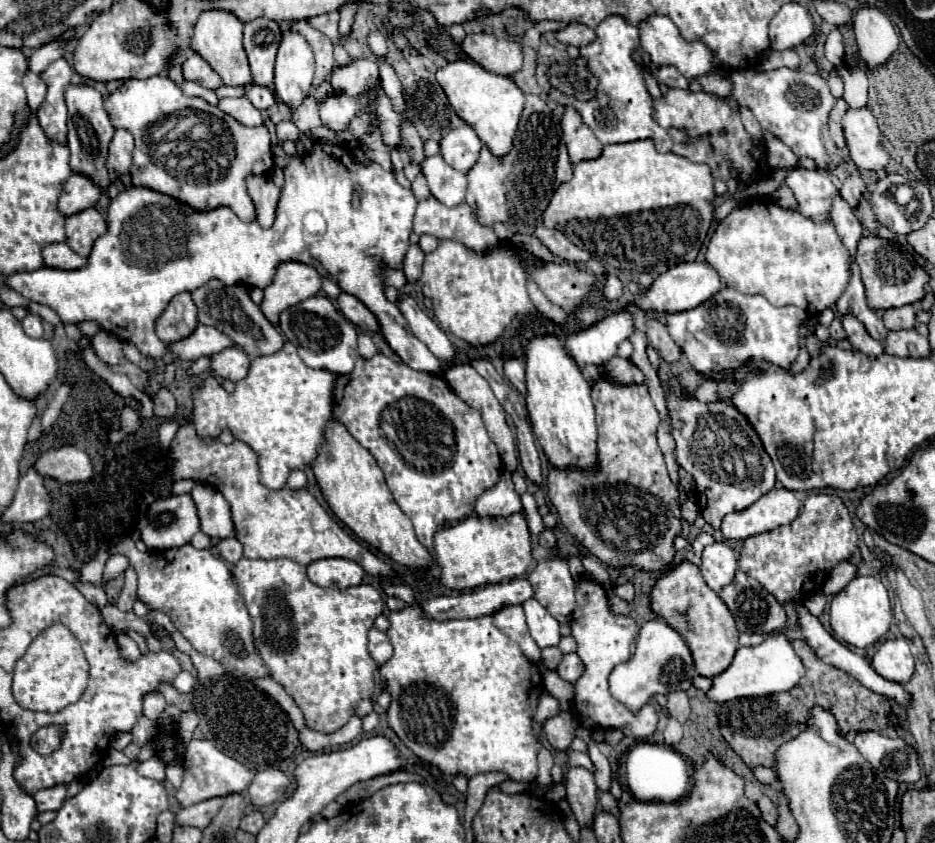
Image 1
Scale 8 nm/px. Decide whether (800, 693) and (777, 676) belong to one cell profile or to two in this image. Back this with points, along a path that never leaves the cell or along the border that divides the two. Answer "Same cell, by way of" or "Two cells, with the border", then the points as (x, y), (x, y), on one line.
Two cells, with the border (729, 702), (737, 698), (768, 696), (769, 694), (786, 692), (799, 682), (805, 675), (805, 667), (801, 662), (801, 658), (793, 650), (790, 640)

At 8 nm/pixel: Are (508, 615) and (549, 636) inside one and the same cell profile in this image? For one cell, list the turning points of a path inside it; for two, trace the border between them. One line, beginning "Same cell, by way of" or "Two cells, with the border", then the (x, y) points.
Two cells, with the border (521, 605), (531, 638), (542, 649)

